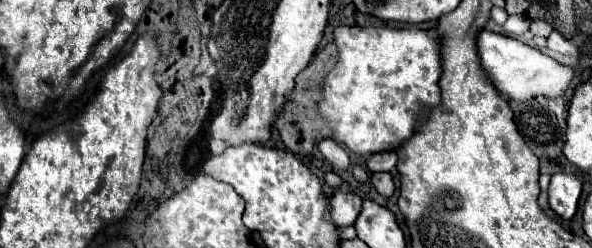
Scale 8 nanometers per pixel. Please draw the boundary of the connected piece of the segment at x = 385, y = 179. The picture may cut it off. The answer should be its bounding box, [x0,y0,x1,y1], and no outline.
[372,172,394,198]

